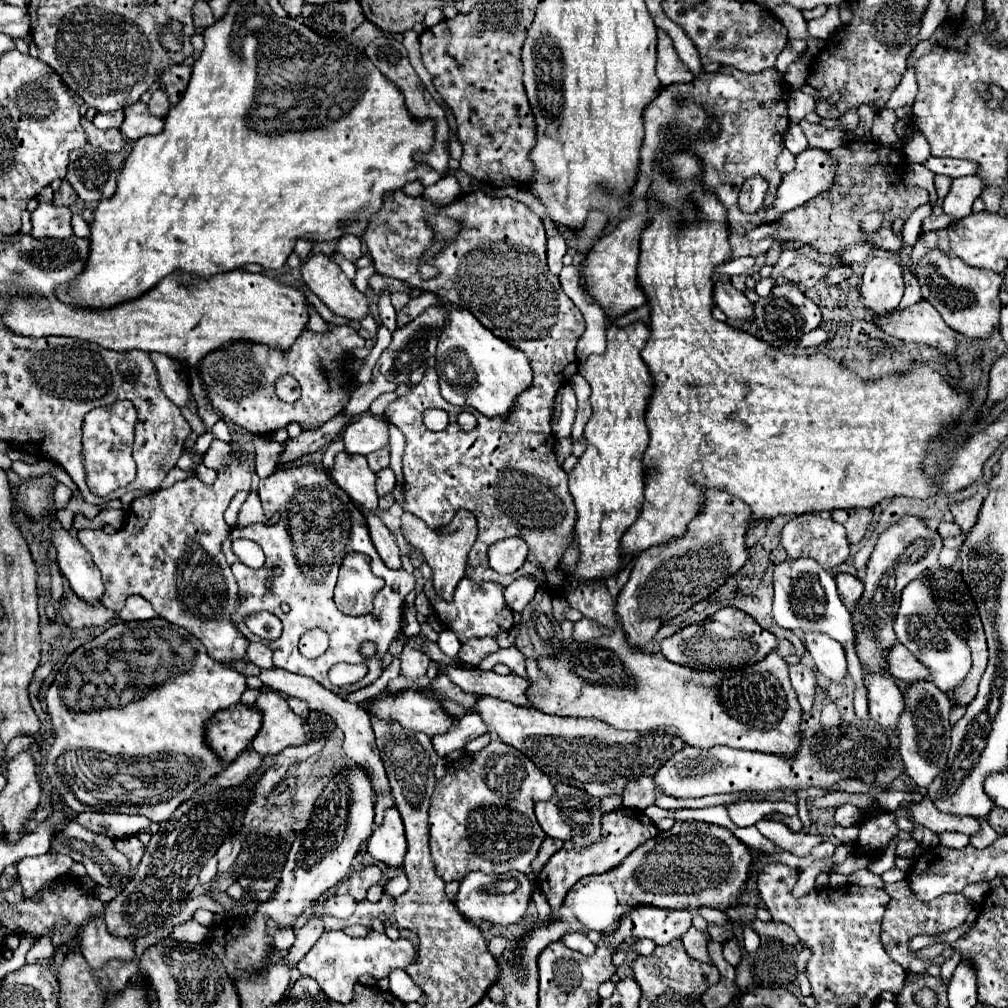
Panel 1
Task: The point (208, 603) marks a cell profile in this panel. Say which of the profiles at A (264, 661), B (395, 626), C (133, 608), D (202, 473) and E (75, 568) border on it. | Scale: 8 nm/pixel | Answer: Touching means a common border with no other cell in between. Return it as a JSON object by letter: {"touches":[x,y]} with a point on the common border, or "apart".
{"A":{"touches":[245,651]},"B":{"touches":[237,587]},"C":{"touches":[144,599]},"D":{"touches":[207,484]},"E":{"touches":[94,563]}}

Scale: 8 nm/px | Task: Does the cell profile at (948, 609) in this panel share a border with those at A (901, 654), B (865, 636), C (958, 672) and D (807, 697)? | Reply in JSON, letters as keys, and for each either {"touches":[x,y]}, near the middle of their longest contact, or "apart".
{"A":"apart","B":{"touches":[929,569]},"C":{"touches":[952,631]},"D":"apart"}

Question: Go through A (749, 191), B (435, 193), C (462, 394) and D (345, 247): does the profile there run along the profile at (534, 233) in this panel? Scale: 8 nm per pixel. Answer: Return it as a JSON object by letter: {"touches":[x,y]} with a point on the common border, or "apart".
{"A":"apart","B":{"touches":[438,206]},"C":{"touches":[508,345]},"D":{"touches":[364,245]}}

